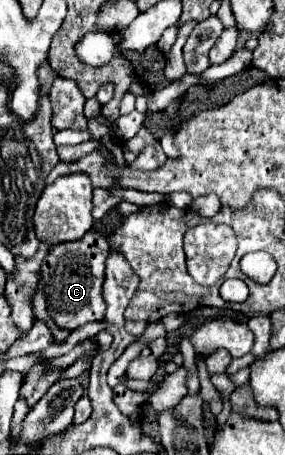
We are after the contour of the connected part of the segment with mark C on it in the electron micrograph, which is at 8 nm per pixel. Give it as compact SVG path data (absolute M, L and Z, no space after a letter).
M96 229L88 231L82 239L54 245L50 255L40 267L44 281L54 281L54 289L46 295L54 295L54 323L64 329L76 329L90 321L100 321L100 309L106 309L102 297L104 283L104 259L110 251L108 239L102 237Z

